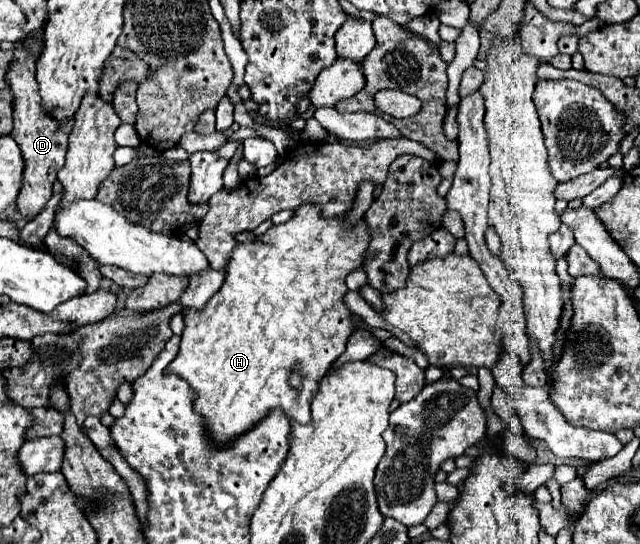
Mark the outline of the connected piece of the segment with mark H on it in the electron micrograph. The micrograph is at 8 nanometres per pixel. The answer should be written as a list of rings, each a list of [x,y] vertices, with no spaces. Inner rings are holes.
[[[304,205],[300,209],[296,209],[294,217],[282,225],[276,225],[274,229],[270,229],[266,235],[258,237],[256,243],[238,243],[236,249],[232,251],[232,257],[228,261],[228,269],[226,269],[226,281],[224,285],[220,287],[220,291],[208,299],[208,303],[204,305],[204,309],[200,311],[184,311],[184,331],[182,331],[182,343],[180,343],[180,351],[176,355],[176,359],[166,367],[166,373],[168,375],[180,375],[190,387],[192,391],[196,393],[196,399],[194,399],[194,409],[198,411],[198,415],[202,415],[204,419],[204,427],[206,427],[206,437],[210,441],[210,445],[214,445],[216,449],[222,449],[222,447],[230,447],[238,437],[242,437],[244,433],[248,433],[250,429],[254,429],[272,409],[282,409],[284,415],[296,423],[310,423],[312,421],[312,413],[310,413],[310,403],[312,403],[312,397],[318,389],[318,383],[320,379],[328,373],[330,365],[344,353],[346,349],[346,343],[348,343],[348,337],[354,333],[354,325],[350,321],[350,311],[348,307],[344,305],[344,295],[348,291],[344,279],[350,271],[362,267],[364,263],[364,257],[366,257],[366,249],[368,249],[368,227],[364,221],[360,221],[354,229],[346,229],[344,223],[342,223],[342,217],[334,217],[334,219],[322,219],[320,217],[320,207],[316,205]],[[292,373],[298,373],[302,375],[302,389],[294,389],[290,385],[290,375]]]

